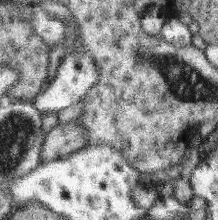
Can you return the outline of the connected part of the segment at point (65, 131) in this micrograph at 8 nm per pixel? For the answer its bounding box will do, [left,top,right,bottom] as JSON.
[42,119,88,163]

